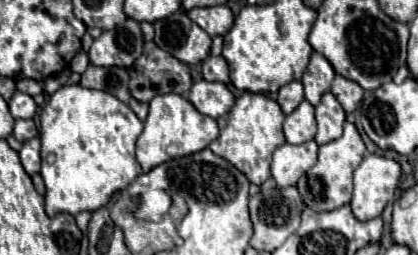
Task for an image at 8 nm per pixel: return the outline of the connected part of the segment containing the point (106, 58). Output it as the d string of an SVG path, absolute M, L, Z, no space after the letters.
M126 20L124 24L116 26L114 30L102 32L100 38L94 40L92 48L88 50L90 64L94 66L122 66L130 68L134 60L142 54L142 32L138 22Z

